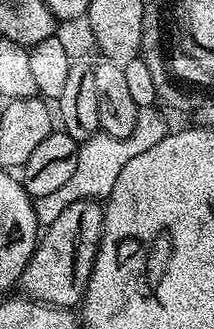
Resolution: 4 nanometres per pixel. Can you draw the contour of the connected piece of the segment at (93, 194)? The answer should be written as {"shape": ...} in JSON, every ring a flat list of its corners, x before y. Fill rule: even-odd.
{"shape":[[156,105,142,107,138,109,138,119,134,131,126,135,126,139,114,139,105,133,95,133,89,141,83,142,77,151,77,166,74,167,74,173,70,176,69,182,59,187,58,191,51,192,50,195,43,195,41,198,33,200,32,206,36,212,36,224,40,227,46,227,70,207,70,203,79,201,100,201,114,191,114,182,118,180,118,175,126,168,126,163,142,151,150,151,150,147,162,143,162,139,170,131,168,121,159,113]]}

